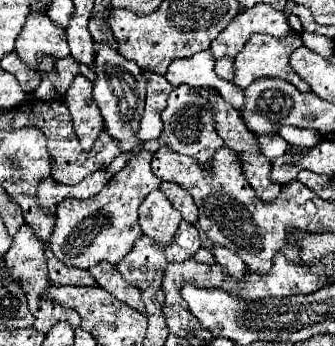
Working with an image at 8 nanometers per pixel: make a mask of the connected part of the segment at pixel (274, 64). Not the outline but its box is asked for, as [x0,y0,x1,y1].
[232,32,310,92]

